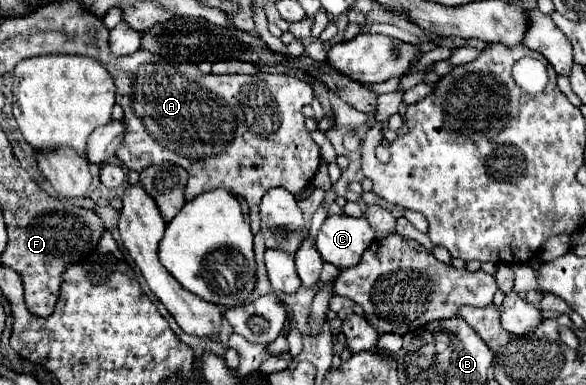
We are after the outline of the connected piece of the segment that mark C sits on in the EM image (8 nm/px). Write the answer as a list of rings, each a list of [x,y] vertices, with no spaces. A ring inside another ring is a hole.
[[[332,215],[324,221],[316,237],[316,247],[326,263],[336,265],[338,269],[348,269],[360,261],[360,255],[372,241],[374,231],[364,217]]]

